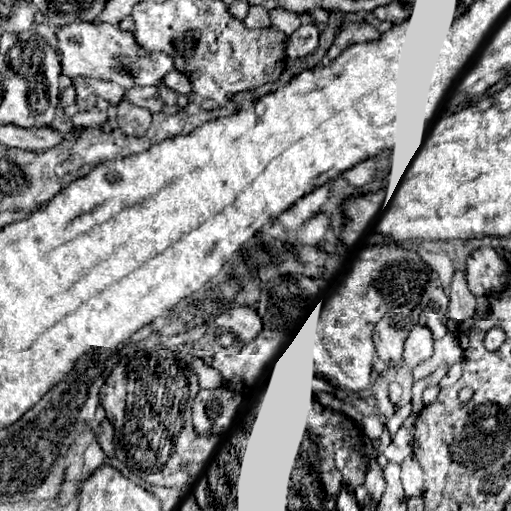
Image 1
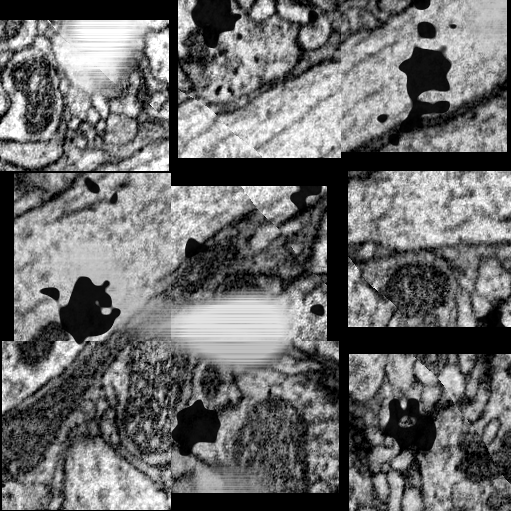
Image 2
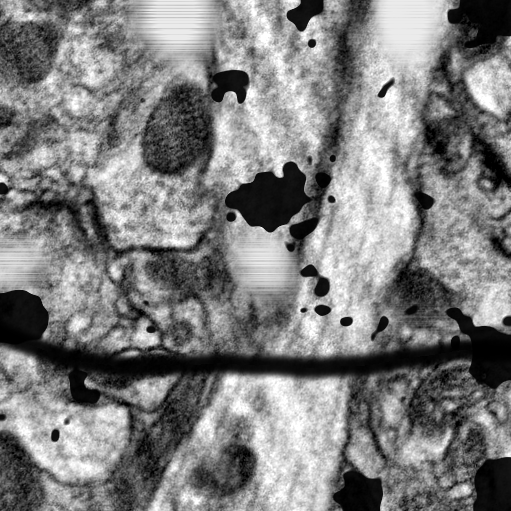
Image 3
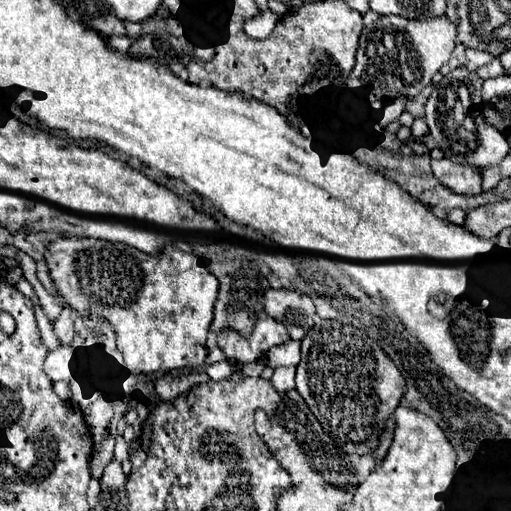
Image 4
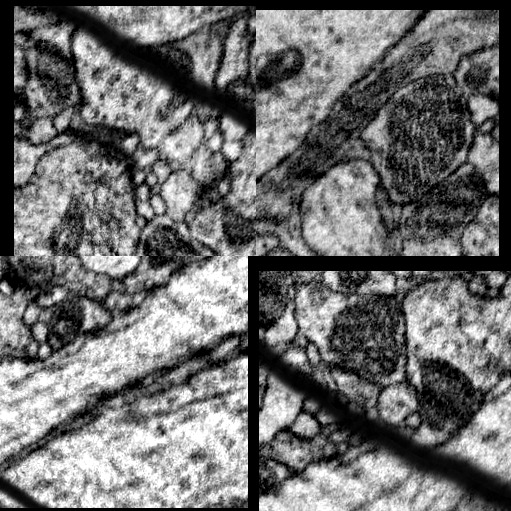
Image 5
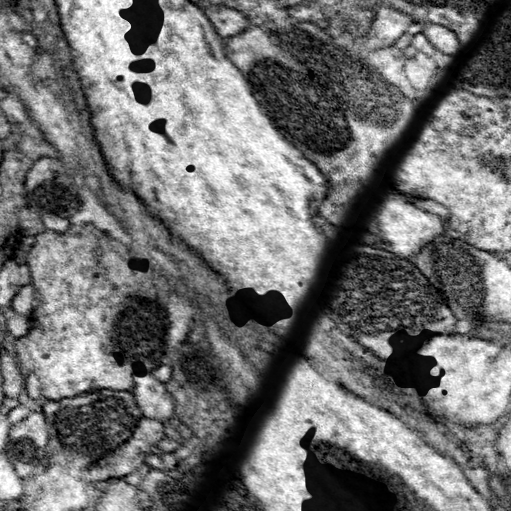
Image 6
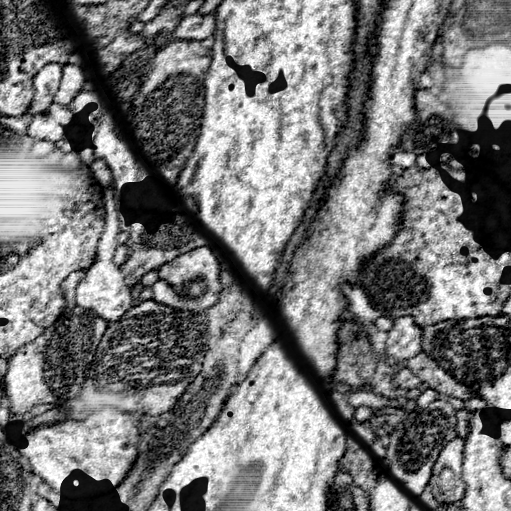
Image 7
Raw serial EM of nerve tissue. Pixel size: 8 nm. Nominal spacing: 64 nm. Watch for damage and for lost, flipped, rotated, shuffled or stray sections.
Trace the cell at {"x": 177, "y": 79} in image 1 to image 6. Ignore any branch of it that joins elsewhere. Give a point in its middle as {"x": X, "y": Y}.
{"x": 153, "y": 397}

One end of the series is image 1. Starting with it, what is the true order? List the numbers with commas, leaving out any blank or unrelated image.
1, 2, 4, 3, 5, 7, 6

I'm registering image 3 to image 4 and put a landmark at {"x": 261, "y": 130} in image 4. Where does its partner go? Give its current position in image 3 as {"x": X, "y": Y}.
{"x": 387, "y": 251}

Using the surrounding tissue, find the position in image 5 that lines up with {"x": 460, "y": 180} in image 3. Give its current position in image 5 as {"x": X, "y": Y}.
{"x": 15, "y": 313}

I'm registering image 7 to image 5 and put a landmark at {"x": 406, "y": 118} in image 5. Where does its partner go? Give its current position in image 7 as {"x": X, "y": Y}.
{"x": 171, "y": 366}

